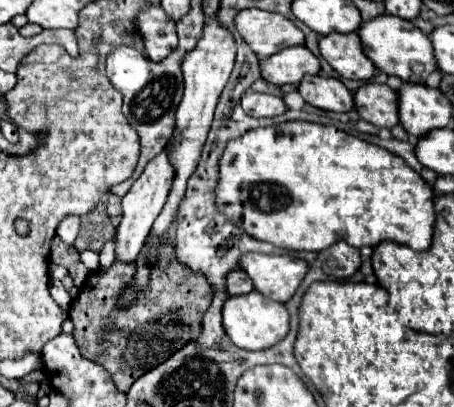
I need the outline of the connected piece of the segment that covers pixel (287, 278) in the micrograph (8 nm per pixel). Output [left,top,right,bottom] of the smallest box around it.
[242,254,308,302]

